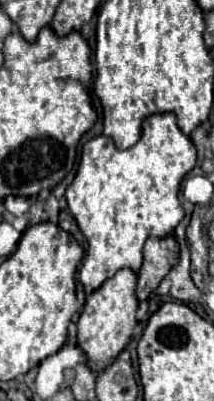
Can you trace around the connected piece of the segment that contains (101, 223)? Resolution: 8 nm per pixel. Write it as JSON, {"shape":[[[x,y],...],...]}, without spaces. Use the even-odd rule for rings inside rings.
{"shape":[[[153,114],[153,116],[149,116],[149,118],[143,122],[143,134],[141,134],[139,142],[137,142],[135,146],[127,148],[127,150],[117,150],[117,148],[113,146],[111,138],[107,138],[107,136],[103,136],[103,134],[97,136],[97,138],[93,138],[93,140],[89,140],[89,142],[83,146],[81,162],[79,162],[75,180],[73,180],[71,186],[67,188],[67,194],[65,194],[65,196],[67,196],[67,204],[69,204],[71,214],[73,214],[75,222],[77,222],[77,226],[79,226],[81,234],[83,234],[85,240],[87,240],[87,254],[85,254],[85,260],[83,260],[81,270],[79,270],[79,284],[85,288],[85,294],[91,294],[91,292],[99,290],[105,280],[109,280],[111,276],[115,276],[115,272],[119,272],[119,270],[123,270],[123,268],[129,268],[129,270],[133,270],[133,272],[139,272],[141,262],[143,262],[143,254],[141,254],[141,252],[143,252],[145,240],[147,240],[147,238],[167,238],[167,236],[171,236],[171,234],[175,232],[177,224],[183,220],[183,206],[181,206],[181,202],[179,202],[179,184],[181,184],[181,180],[185,178],[185,174],[187,174],[189,170],[193,170],[195,160],[197,160],[195,146],[193,146],[193,142],[189,140],[189,136],[185,136],[185,134],[177,128],[177,120],[175,120],[173,114]]]}

